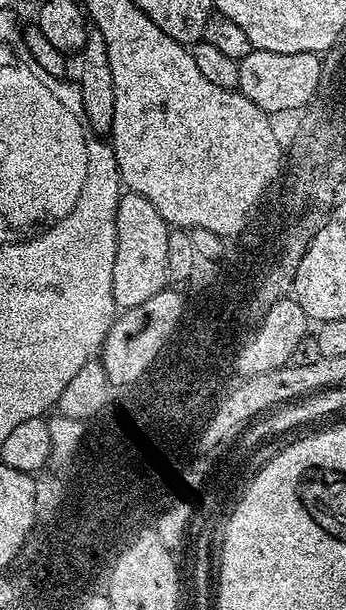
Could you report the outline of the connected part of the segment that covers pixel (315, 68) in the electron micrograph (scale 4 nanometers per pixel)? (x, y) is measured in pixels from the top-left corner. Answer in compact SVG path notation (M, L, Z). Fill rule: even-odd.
M253 50L239 61L239 81L236 90L259 109L267 113L298 108L312 102L318 92L321 77L321 59L313 53L271 53Z

